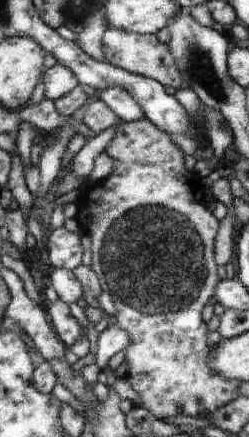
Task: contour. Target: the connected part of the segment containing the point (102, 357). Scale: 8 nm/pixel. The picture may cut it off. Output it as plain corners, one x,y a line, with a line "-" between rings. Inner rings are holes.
117,323
110,325
108,329
99,333
98,343
95,353
96,365
100,371
108,371
108,361
118,353
131,345
131,336
127,330
122,329

